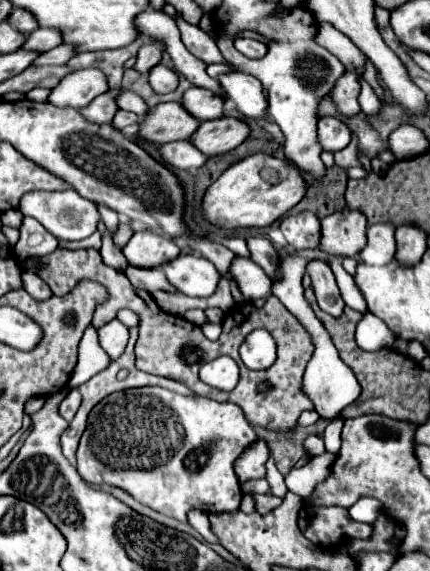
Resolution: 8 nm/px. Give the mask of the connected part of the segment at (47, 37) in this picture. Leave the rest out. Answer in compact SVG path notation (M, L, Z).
M36 29L26 37L26 41L20 49L44 53L44 51L54 49L58 45L60 45L60 31L56 31L56 29Z

